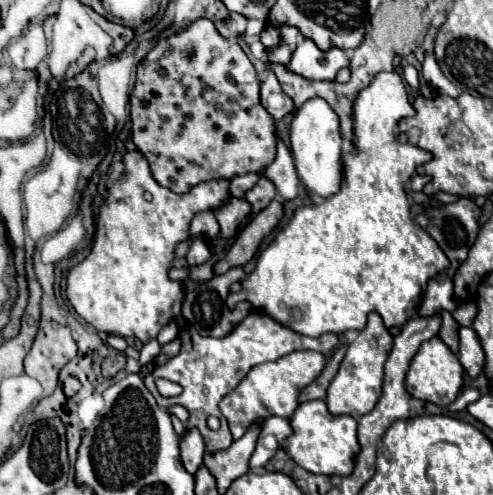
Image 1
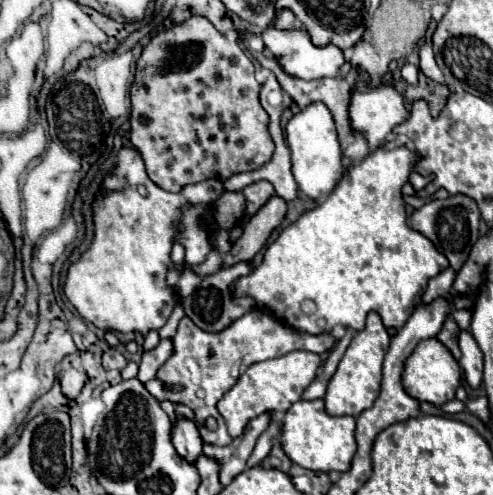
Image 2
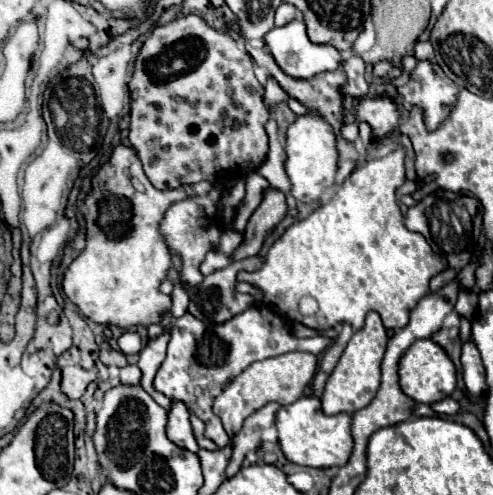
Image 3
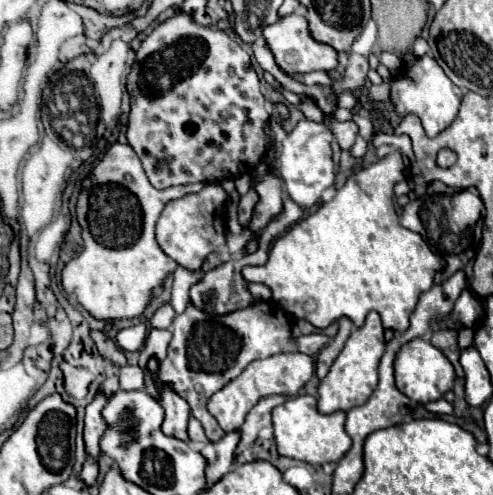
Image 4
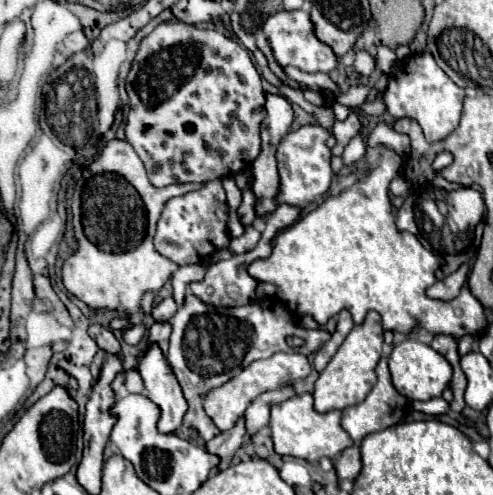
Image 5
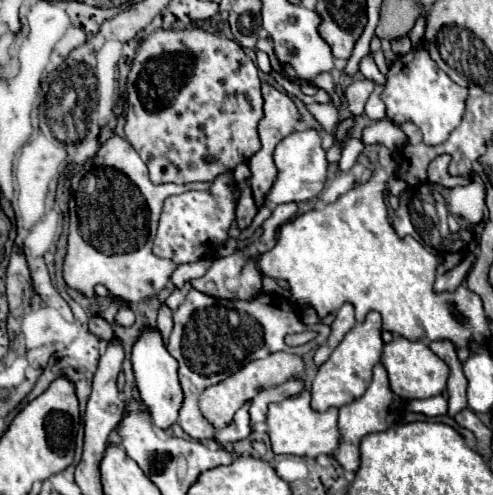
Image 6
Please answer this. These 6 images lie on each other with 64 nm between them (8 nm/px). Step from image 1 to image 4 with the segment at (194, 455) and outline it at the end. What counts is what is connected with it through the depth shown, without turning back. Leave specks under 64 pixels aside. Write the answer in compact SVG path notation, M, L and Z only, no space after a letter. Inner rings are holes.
M160 388L160 394L162 394L160 404L166 410L162 432L166 436L174 436L178 440L190 442L190 438L188 438L188 416L190 416L188 402L184 398L176 396L174 392L168 392L168 388Z

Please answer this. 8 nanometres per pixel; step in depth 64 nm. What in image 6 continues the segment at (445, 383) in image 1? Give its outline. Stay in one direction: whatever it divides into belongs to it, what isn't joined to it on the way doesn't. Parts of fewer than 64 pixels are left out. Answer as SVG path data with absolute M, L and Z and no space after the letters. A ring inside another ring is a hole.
M394 338L390 344L386 344L384 354L382 354L382 364L388 370L392 390L404 400L430 398L430 396L442 394L442 390L446 388L448 374L450 374L448 364L440 360L424 342L408 340L408 338Z

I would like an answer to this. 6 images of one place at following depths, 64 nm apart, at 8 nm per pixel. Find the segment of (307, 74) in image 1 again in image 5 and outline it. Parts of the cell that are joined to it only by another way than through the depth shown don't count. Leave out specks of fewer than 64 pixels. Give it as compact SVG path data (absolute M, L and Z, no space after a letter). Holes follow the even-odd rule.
M278 10L274 16L270 16L264 22L264 34L268 36L270 46L274 46L274 58L282 68L296 66L304 72L330 72L338 66L336 54L328 44L316 38L310 16L302 10L294 10L294 12Z

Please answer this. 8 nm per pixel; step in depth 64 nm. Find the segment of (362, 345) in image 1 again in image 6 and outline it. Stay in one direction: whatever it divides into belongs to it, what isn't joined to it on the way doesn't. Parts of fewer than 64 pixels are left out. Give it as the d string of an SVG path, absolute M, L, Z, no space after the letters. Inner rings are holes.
M370 312L362 324L356 324L344 336L332 356L318 368L318 374L312 382L312 408L318 412L326 412L332 406L340 408L360 398L372 382L372 368L380 362L382 348L382 318L378 312Z

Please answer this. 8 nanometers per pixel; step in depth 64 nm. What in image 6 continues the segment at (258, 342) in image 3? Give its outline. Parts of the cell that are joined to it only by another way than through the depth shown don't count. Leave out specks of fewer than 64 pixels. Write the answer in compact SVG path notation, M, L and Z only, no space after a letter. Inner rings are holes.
M192 288L172 318L174 318L174 330L168 340L168 352L178 362L178 376L184 390L184 408L180 408L178 424L194 440L212 438L216 432L216 428L202 416L198 408L198 394L204 388L226 380L228 376L244 368L248 362L266 358L268 354L280 350L302 356L324 344L326 338L330 336L330 328L322 322L316 326L302 324L292 304L286 298L274 294L272 296L260 294L252 300L216 300ZM304 330L312 330L318 336L312 342L298 348L286 346L284 342L286 334L304 332Z

